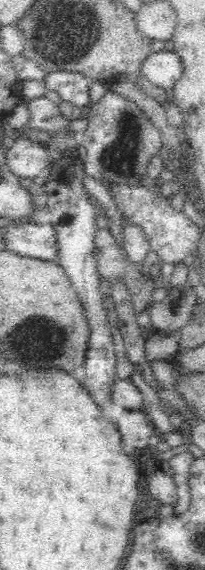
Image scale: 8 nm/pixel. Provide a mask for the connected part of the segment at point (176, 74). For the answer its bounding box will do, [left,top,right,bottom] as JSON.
[142,50,182,91]

